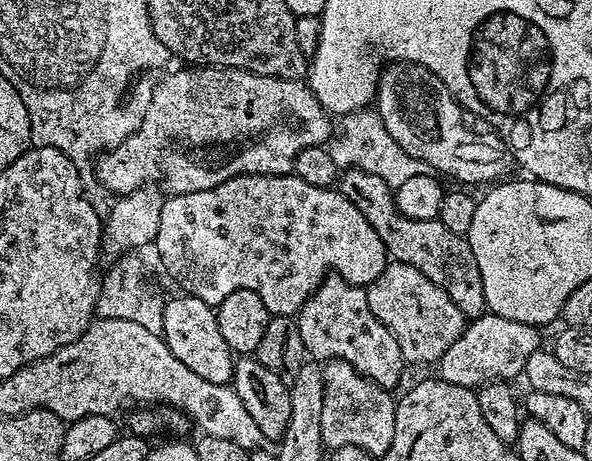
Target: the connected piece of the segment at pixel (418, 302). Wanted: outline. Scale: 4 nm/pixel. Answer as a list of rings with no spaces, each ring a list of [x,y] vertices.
[[[398,262],[388,263],[383,273],[366,285],[369,298],[369,310],[377,314],[379,321],[397,338],[397,346],[401,346],[401,354],[408,365],[431,364],[434,365],[457,342],[463,333],[465,318],[457,306],[453,306],[453,298],[441,290],[421,270],[408,264]]]

